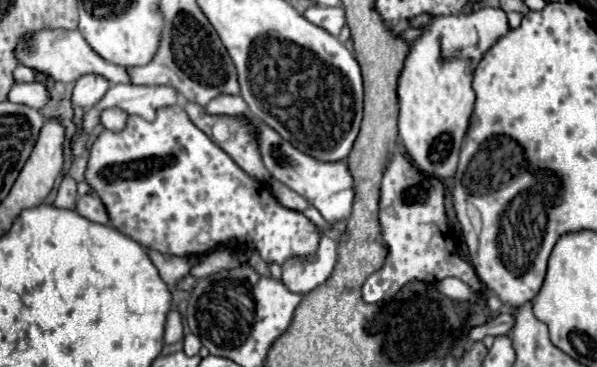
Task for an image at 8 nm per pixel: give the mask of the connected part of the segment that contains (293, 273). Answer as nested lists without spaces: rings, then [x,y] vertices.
[[[322,235],[314,261],[288,259],[282,265],[282,283],[292,293],[306,295],[330,277],[334,263],[336,263],[336,243],[326,235]]]

